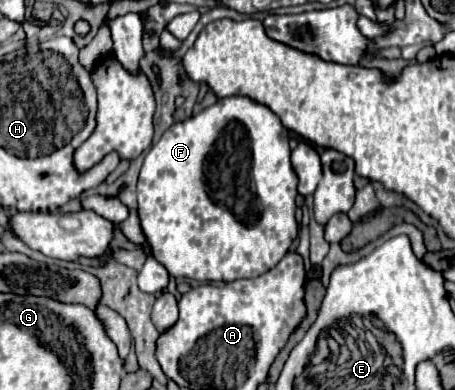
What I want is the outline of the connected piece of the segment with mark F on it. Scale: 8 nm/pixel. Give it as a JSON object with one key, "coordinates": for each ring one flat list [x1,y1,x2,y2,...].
{"coordinates":[[231,96,217,100,213,106,201,110,199,114,191,116,185,122,173,124,161,140,149,150,145,156,145,162,141,166,139,182,137,182,137,202,139,202,139,218,143,226,143,234,147,236,147,242,151,244,153,256,157,262,161,262,167,272,175,278,193,278,193,280,211,280,211,282,231,282,241,278,255,278,271,270,289,250,291,242,297,238,299,226,295,220,295,198,297,198,297,176,289,162,289,132,281,126,281,120,267,108,261,106,245,96]]}

